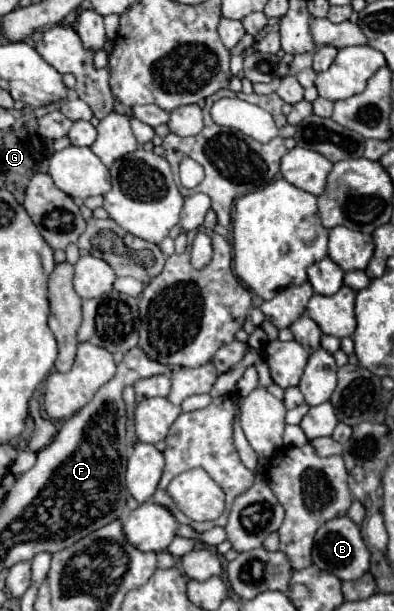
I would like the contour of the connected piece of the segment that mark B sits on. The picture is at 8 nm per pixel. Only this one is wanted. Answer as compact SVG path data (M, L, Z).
M337 516L337 518L329 520L327 524L323 524L319 528L319 532L315 534L315 546L313 546L311 560L317 568L335 574L341 580L357 580L359 576L363 576L369 570L371 552L367 550L365 542L361 538L361 528L349 516Z

